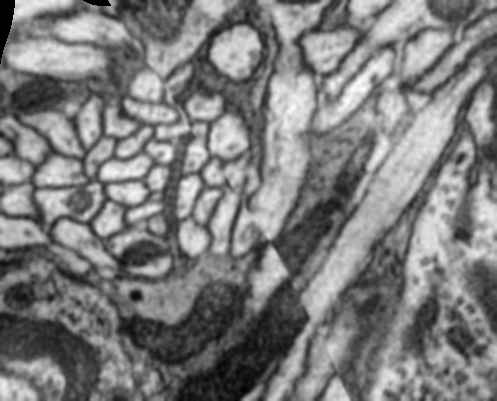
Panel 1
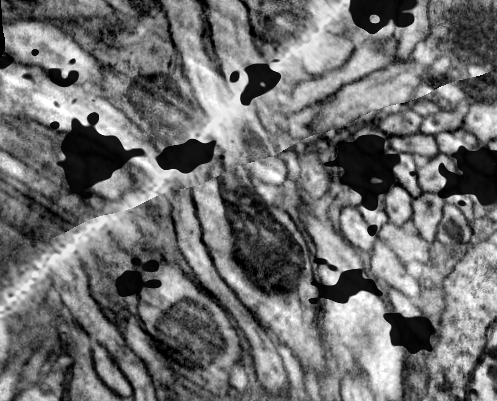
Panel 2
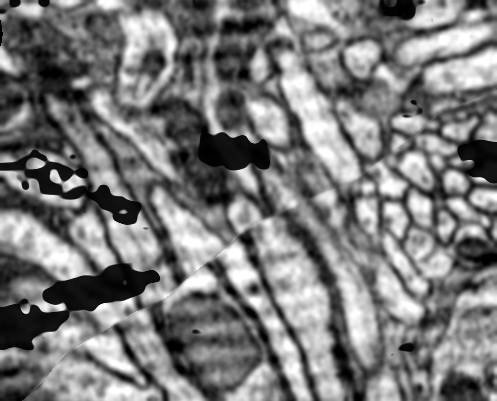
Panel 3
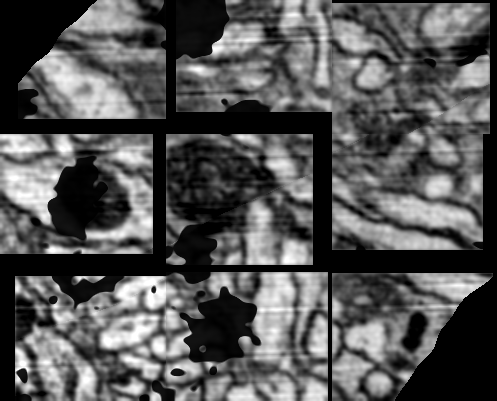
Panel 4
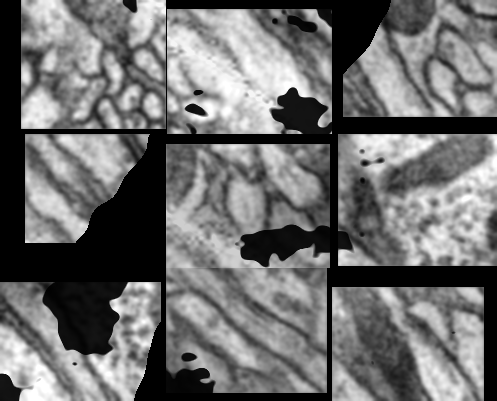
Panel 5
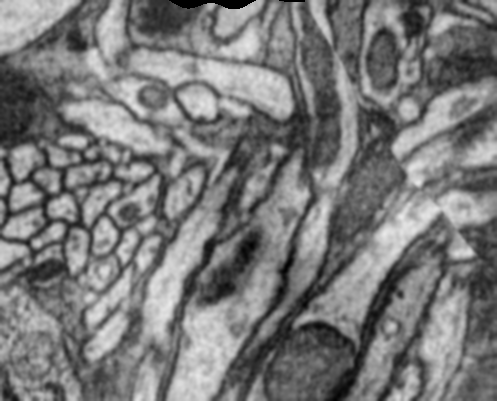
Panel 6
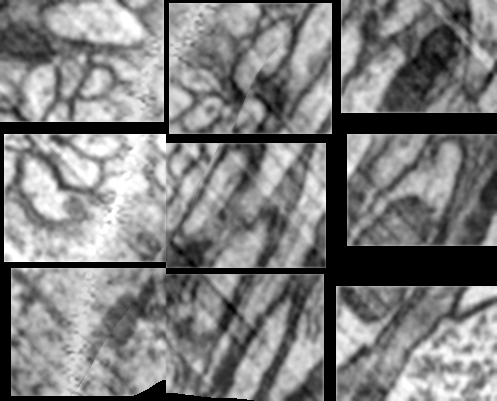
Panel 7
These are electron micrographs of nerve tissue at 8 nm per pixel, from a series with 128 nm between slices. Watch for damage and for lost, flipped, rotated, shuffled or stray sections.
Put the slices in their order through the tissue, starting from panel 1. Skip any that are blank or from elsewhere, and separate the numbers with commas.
1, 5, 7, 3, 6, 2, 4

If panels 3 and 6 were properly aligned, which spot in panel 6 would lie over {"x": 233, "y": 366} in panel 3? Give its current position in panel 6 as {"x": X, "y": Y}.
{"x": 291, "y": 393}

